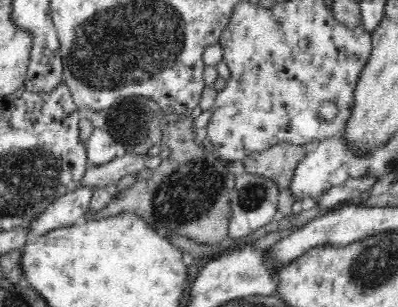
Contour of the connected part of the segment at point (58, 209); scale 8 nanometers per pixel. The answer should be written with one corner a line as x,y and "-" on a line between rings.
79,186
74,191
58,197
48,205
48,209
27,227
33,235
44,235
53,229
70,227
86,221
85,214
94,195
94,187

